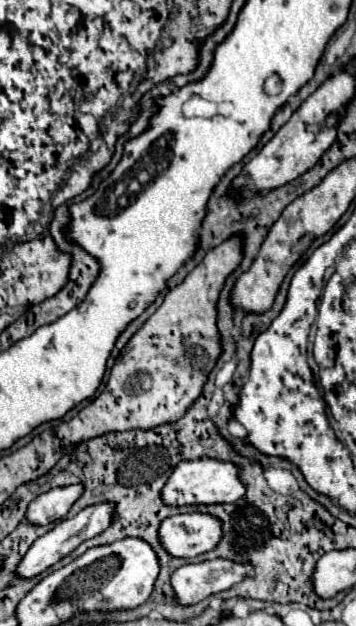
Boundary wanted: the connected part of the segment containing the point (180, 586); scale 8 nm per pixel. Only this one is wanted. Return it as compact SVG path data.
M225 558L185 564L171 576L179 604L197 604L211 594L229 590L243 582L253 570L251 562L231 562Z

